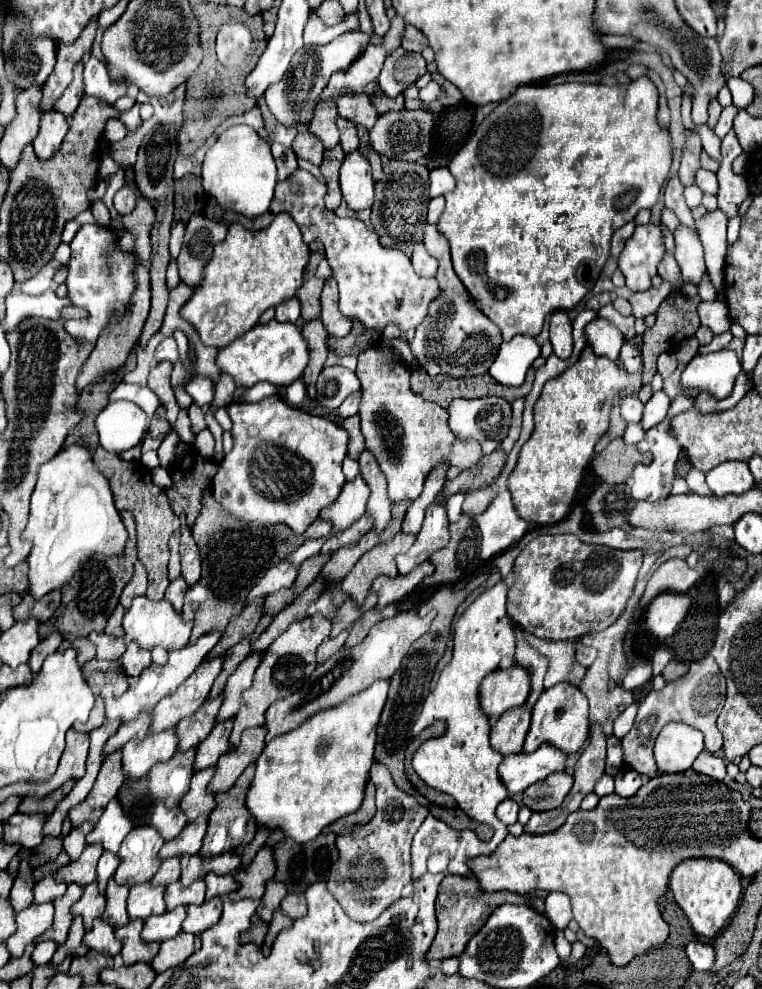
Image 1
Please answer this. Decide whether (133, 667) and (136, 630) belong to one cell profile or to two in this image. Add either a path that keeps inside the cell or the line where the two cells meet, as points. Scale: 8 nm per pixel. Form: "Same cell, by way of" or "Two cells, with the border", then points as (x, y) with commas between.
Two cells, with the border (127, 642), (135, 641), (140, 646), (140, 649), (145, 649), (151, 652)

